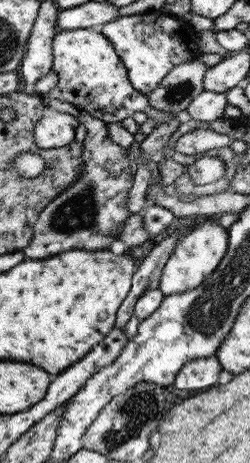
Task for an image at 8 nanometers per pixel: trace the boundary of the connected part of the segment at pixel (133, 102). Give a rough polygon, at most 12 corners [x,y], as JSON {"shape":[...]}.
{"shape":[[99,28],[57,31],[44,100],[71,102],[105,125],[151,106]]}

